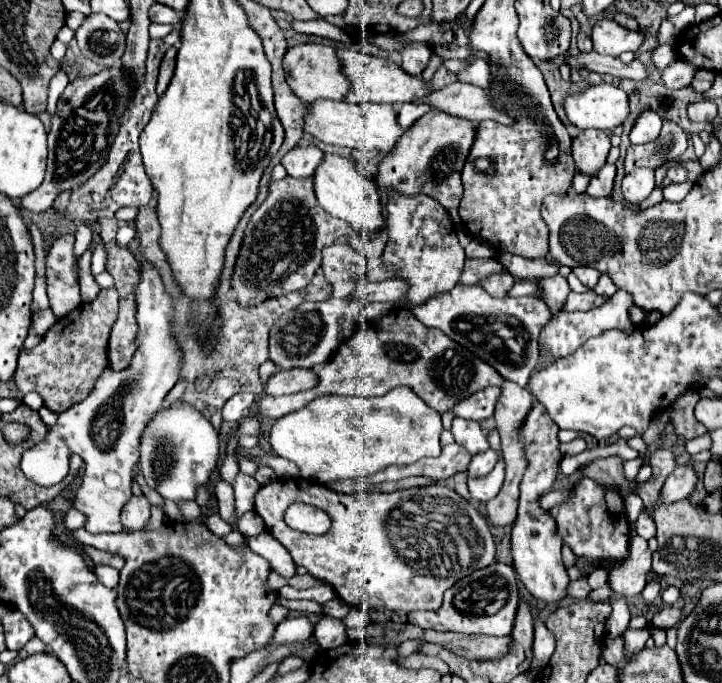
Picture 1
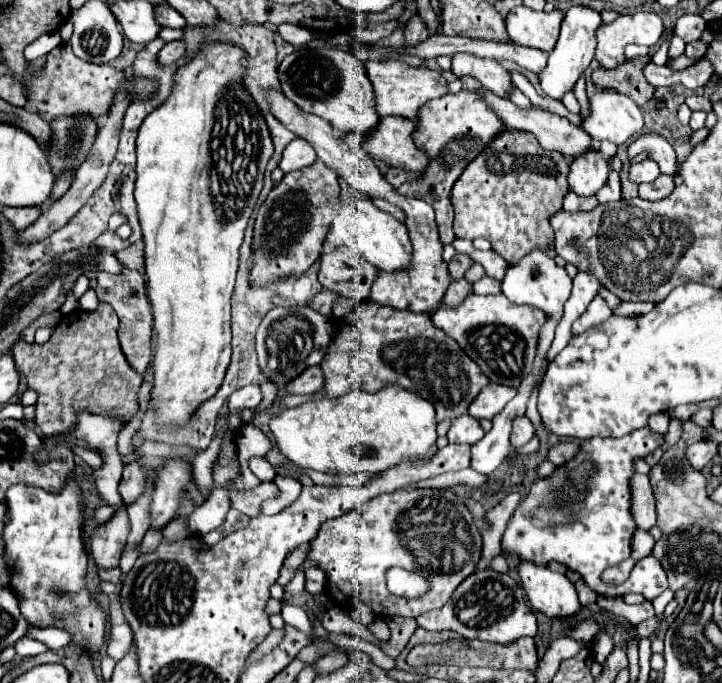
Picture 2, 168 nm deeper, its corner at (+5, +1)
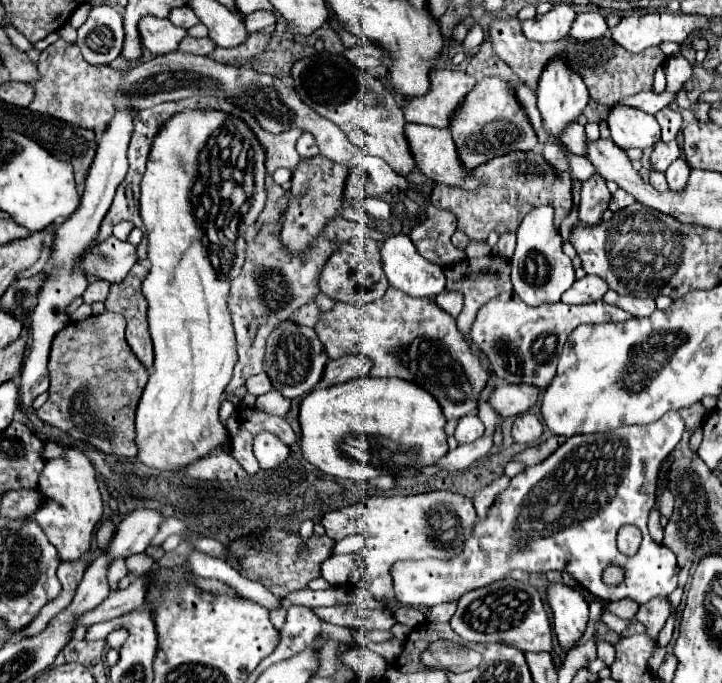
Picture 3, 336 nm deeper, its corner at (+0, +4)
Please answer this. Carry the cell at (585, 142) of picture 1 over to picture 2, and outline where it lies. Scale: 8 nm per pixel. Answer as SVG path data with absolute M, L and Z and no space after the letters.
M586 151L586 155L580 155L570 165L570 189L578 195L596 195L596 191L606 183L608 171L608 161L600 151Z

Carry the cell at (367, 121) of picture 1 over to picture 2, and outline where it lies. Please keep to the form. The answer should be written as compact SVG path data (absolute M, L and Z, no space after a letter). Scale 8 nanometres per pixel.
M386 115L386 117L380 117L378 127L374 127L374 131L370 131L368 135L358 137L354 133L342 133L342 139L348 145L354 145L354 147L366 151L370 157L384 161L386 165L394 165L394 167L400 167L400 169L406 169L406 171L412 171L412 173L422 173L424 167L428 165L428 157L424 155L424 151L420 151L414 145L414 141L410 137L414 129L416 129L416 123L412 119L402 119L402 117Z

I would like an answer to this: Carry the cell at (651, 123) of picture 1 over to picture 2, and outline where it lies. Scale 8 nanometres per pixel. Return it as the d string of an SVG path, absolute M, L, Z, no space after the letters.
M644 131L640 133L630 145L628 145L628 157L636 157L640 153L648 153L648 159L654 159L660 167L662 173L674 175L678 169L676 155L672 145L658 133L654 131Z

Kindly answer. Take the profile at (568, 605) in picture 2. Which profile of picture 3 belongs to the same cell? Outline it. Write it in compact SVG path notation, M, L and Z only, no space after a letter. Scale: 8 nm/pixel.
M549 582L547 586L547 600L553 610L553 628L559 646L569 652L585 634L589 620L587 600L577 590L555 582Z

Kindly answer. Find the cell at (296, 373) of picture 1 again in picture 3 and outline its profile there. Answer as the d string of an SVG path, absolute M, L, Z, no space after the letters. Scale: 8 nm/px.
M363 354L343 356L343 358L337 358L337 360L329 360L327 366L325 366L325 372L323 372L321 386L343 384L347 380L367 376L371 368L373 368L373 362L367 356L363 356Z

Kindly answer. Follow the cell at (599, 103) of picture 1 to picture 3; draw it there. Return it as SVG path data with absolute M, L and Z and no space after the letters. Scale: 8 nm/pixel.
M615 108L607 116L613 142L623 148L649 148L661 140L661 126L655 116L637 108Z

